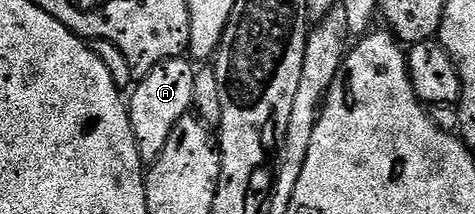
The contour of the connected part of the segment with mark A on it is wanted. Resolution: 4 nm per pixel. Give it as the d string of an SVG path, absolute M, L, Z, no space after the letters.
M188 58L163 60L147 74L139 77L138 83L131 89L132 100L130 96L127 101L128 117L134 130L138 154L145 165L150 166L159 158L166 146L166 138L170 138L174 126L182 117L193 111L192 99L196 96L196 72L192 67L194 67L193 61Z

